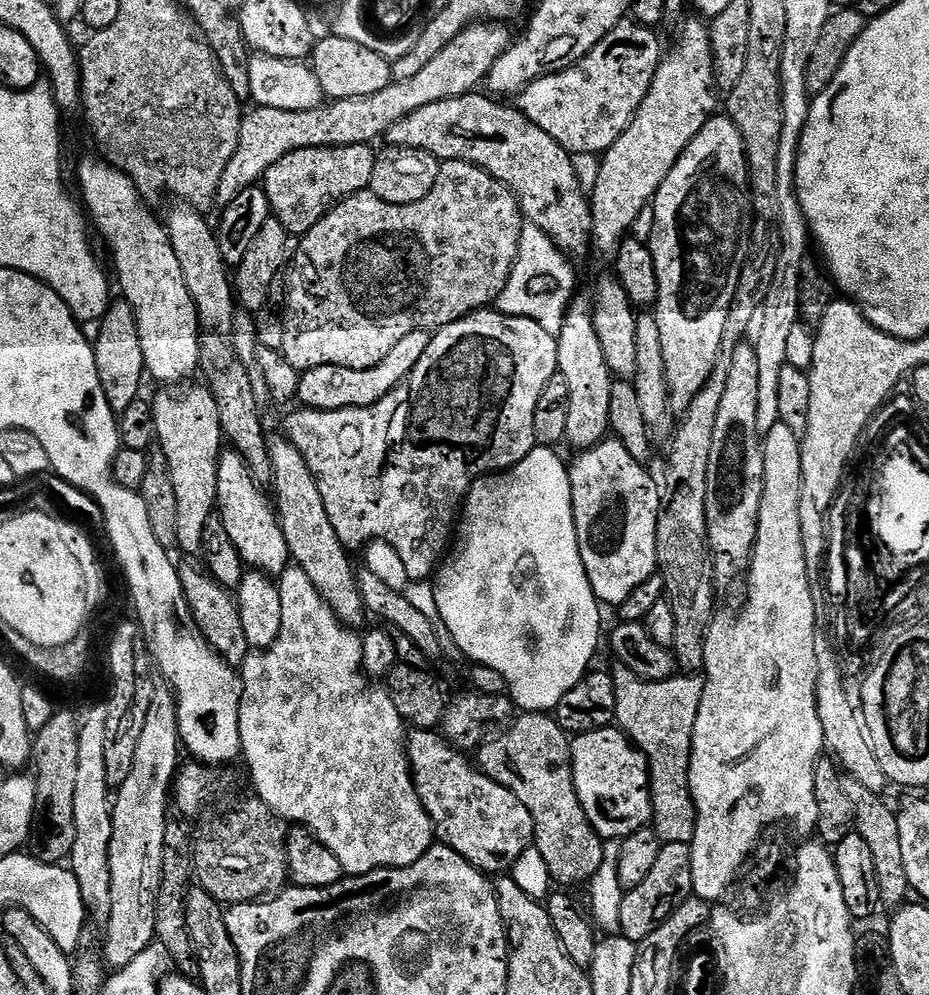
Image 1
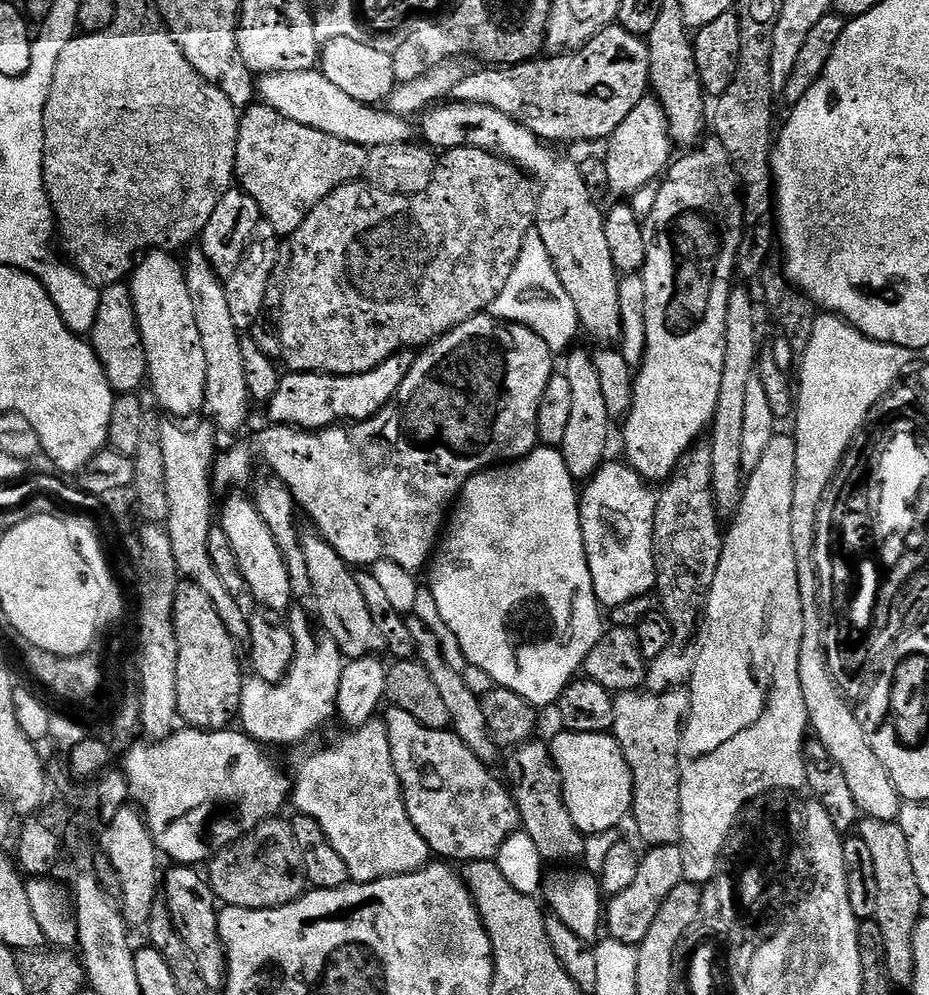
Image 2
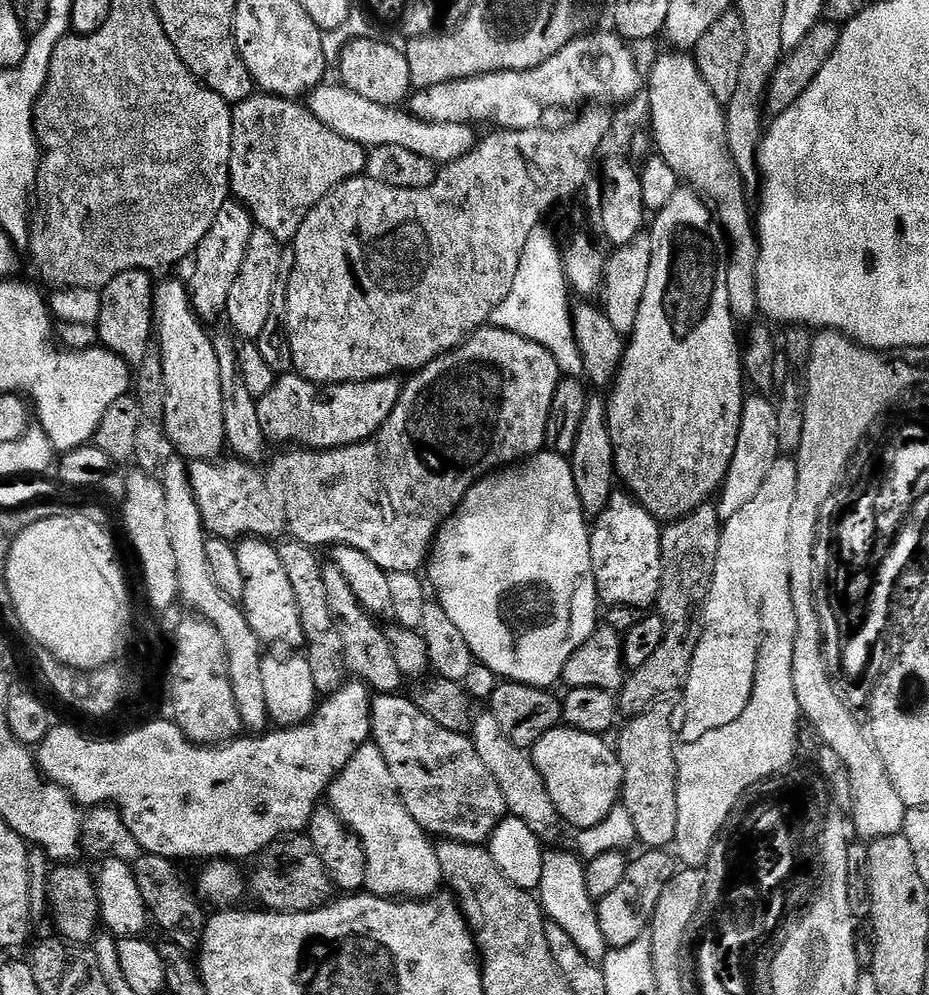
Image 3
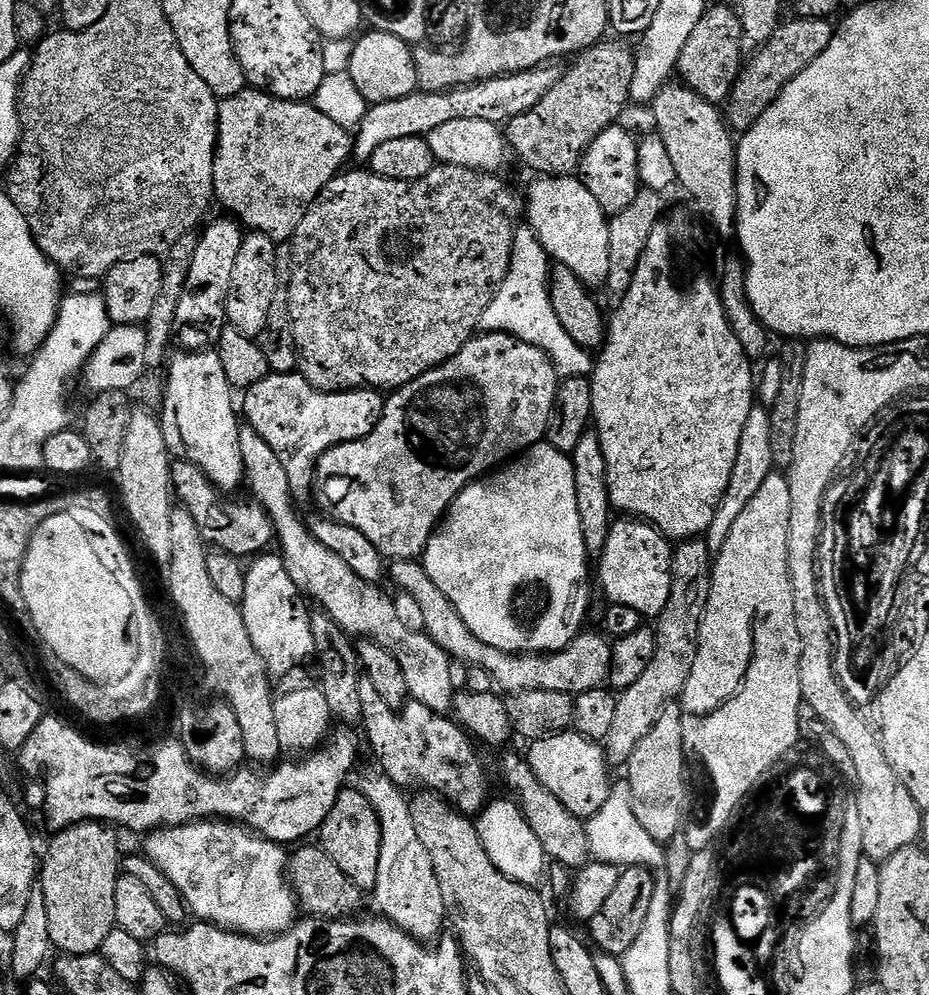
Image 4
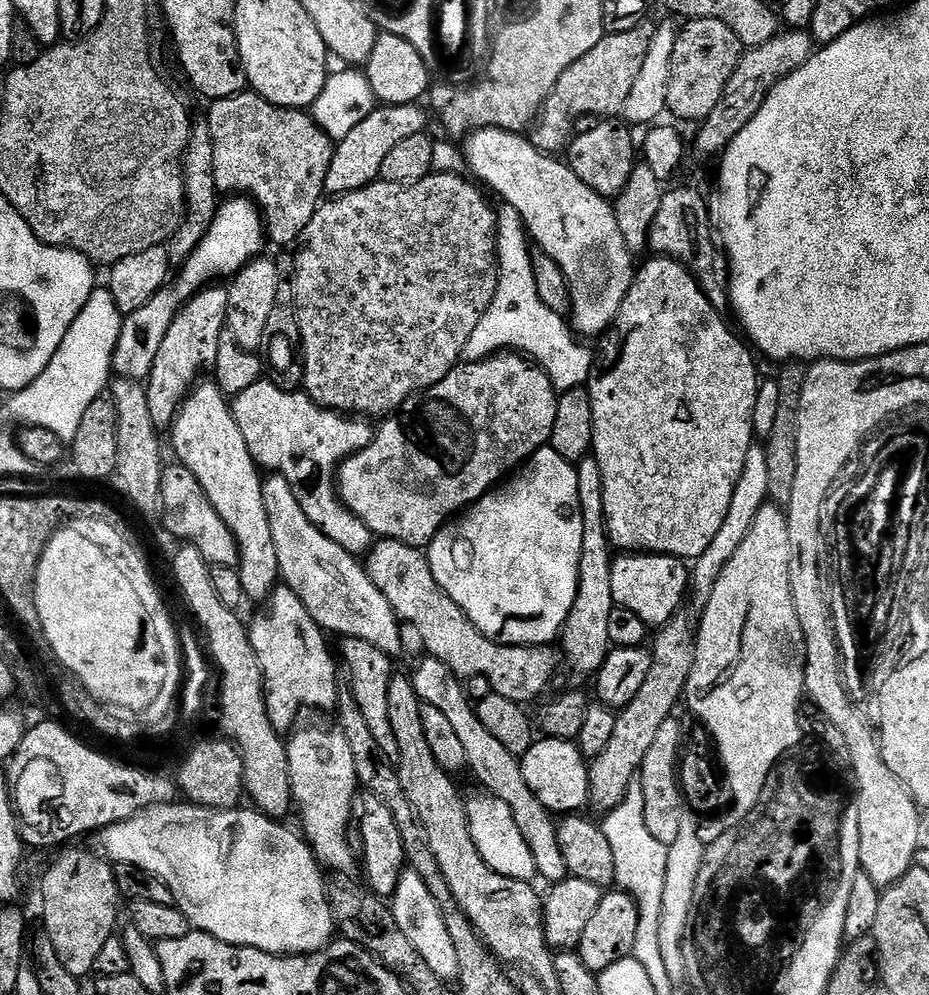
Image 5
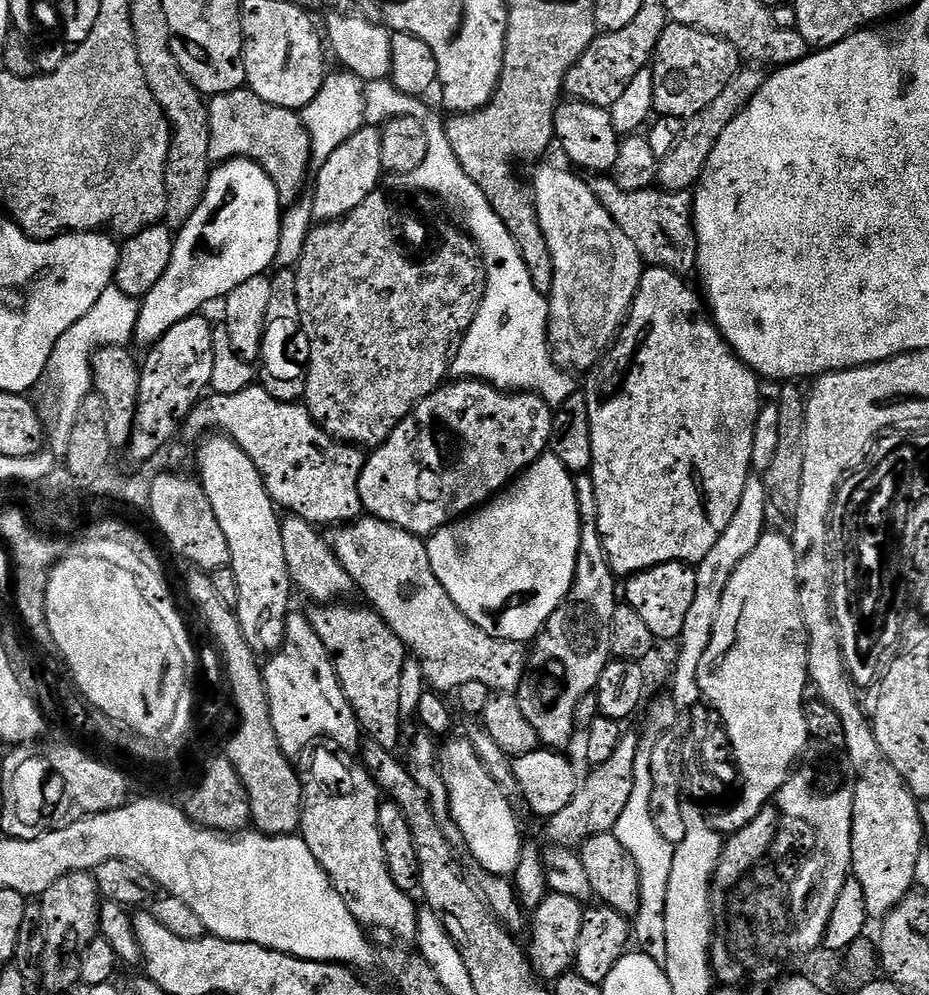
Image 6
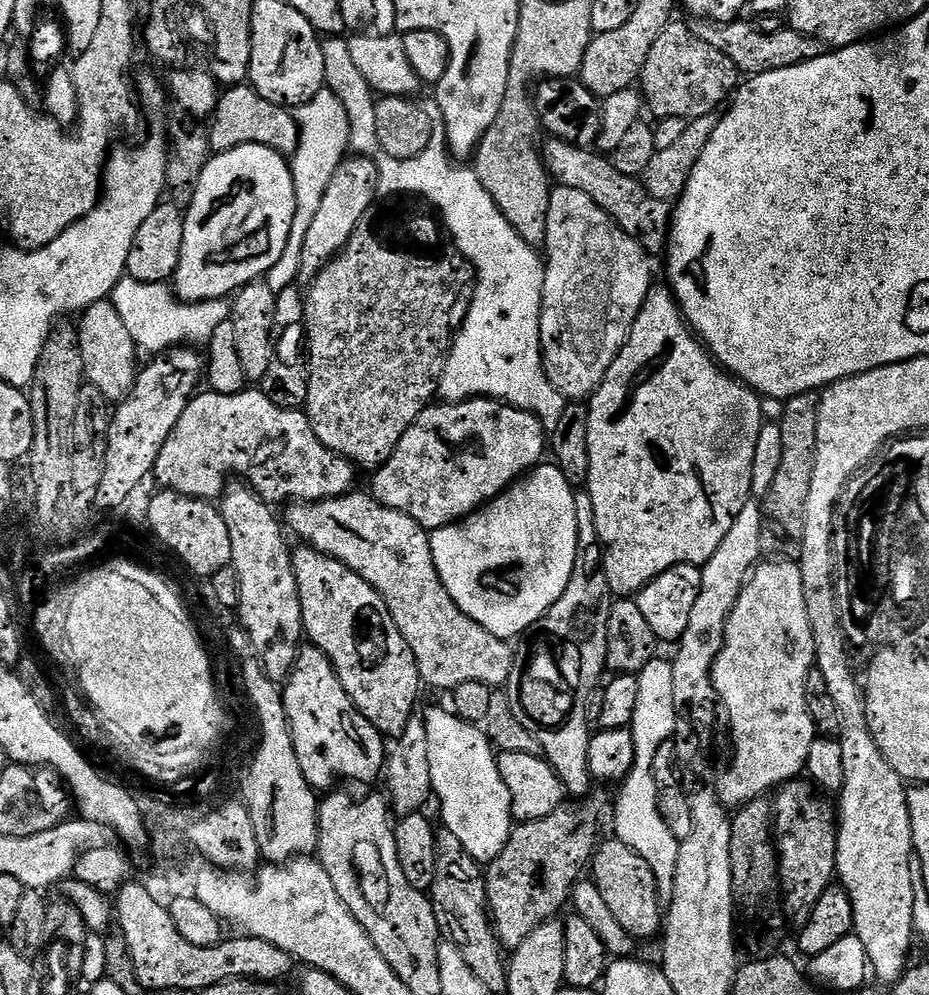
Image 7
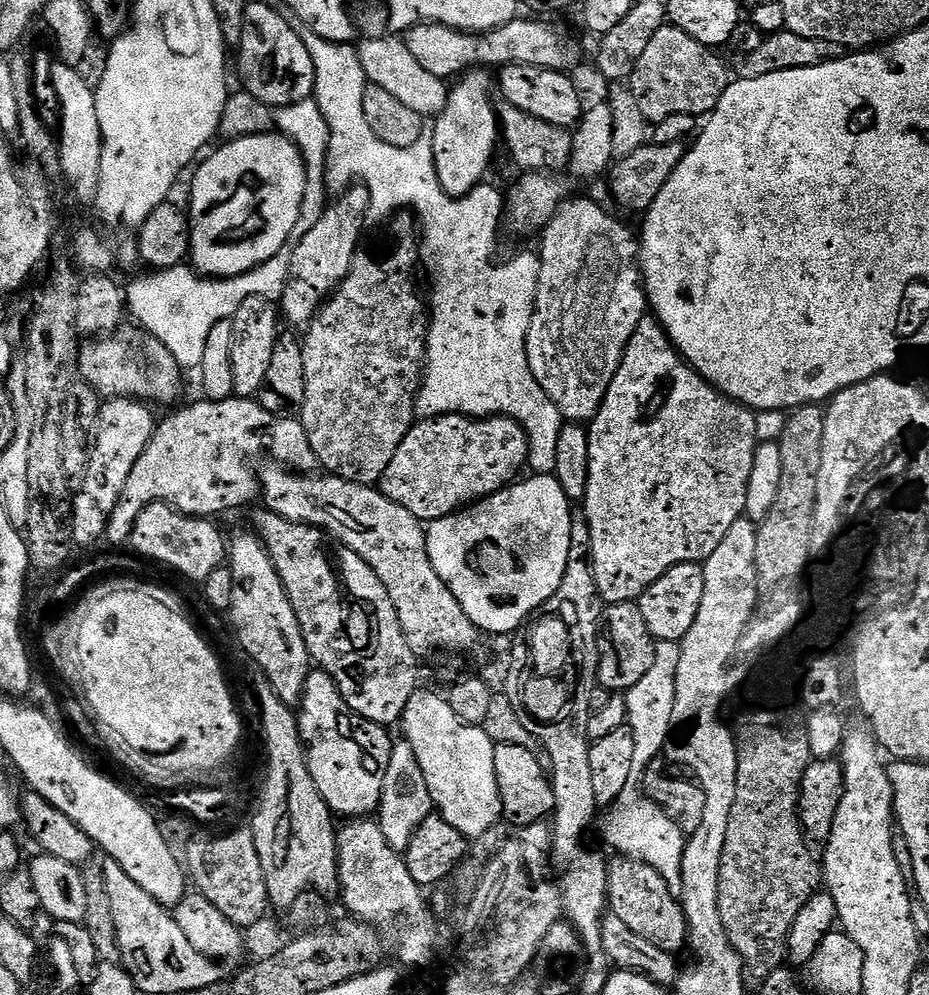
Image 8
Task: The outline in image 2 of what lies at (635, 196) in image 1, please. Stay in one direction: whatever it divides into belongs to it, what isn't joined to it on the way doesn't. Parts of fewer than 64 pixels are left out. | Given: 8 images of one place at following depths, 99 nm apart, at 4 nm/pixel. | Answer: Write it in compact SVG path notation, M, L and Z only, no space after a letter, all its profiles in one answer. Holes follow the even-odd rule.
M649 94L626 114L622 126L614 130L607 141L608 157L604 160L604 172L608 175L608 188L616 198L630 198L642 186L659 181L665 175L673 159L674 145L668 134L668 119L655 95Z

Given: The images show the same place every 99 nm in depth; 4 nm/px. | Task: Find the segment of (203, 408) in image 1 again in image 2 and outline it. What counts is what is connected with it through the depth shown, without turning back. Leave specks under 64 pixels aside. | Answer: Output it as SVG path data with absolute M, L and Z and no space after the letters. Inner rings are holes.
M164 422L160 425L162 455L166 465L166 498L170 498L170 514L166 529L170 546L174 546L174 560L179 575L192 580L210 597L210 602L218 609L226 630L238 642L248 639L248 617L240 605L241 601L218 578L214 562L210 562L210 530L214 527L214 508L212 512L212 466L218 455L216 436L218 432L211 423L203 422L197 428L183 428L180 422ZM172 423L172 424L168 424Z

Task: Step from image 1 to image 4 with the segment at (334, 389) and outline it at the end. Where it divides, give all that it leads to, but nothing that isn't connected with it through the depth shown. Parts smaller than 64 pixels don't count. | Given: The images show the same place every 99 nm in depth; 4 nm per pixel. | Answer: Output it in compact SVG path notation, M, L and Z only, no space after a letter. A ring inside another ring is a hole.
M299 371L269 374L265 380L247 389L243 396L242 416L247 427L254 429L262 442L278 454L286 466L292 495L300 502L313 495L316 463L340 444L365 440L380 425L386 403L379 391L369 387L354 392L318 392Z

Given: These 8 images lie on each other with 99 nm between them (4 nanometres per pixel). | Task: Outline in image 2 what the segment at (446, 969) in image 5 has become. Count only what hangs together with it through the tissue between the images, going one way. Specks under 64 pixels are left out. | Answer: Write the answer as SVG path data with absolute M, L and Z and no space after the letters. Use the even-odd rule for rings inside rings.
M383 719L371 720L344 735L348 736L301 762L290 788L295 811L318 822L357 884L418 871L429 863L430 853L406 814L404 791L394 770L394 758L390 758L390 738Z

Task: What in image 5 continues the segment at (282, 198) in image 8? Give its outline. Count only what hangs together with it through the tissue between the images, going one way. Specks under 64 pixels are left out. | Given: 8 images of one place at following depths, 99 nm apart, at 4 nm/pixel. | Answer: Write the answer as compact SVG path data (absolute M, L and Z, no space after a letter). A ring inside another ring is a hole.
M240 194L225 199L217 208L208 232L188 260L178 268L170 286L161 288L154 293L148 304L126 316L121 326L116 352L113 354L111 371L117 377L128 377L129 380L139 382L147 381L154 366L154 358L158 358L158 346L162 346L162 338L166 338L170 322L174 322L184 303L195 296L201 288L219 281L216 280L219 276L231 278L237 272L241 272L251 260L265 251L264 244L266 245L264 221L255 203Z

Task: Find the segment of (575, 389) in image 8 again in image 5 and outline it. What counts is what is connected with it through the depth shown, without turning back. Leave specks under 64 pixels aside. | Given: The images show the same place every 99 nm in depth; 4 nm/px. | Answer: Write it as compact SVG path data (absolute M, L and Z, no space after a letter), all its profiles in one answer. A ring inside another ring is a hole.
M478 128L463 141L462 153L467 171L472 171L471 175L481 185L489 184L501 196L499 199L503 203L514 206L535 247L550 254L550 258L562 266L572 303L571 327L581 337L603 337L620 313L622 302L634 279L634 253L626 246L622 230L618 230L615 207L605 197L590 190L590 186L586 186L586 182L582 182L582 178L578 178L578 174L574 174L574 170L563 159L547 152L539 152L527 135L507 132L501 128Z

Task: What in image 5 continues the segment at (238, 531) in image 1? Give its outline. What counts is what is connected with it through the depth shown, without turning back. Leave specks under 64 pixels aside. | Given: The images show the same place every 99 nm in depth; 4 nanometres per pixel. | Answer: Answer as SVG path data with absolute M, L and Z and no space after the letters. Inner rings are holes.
M277 586L261 608L264 609L253 618L252 624L250 620L248 637L262 670L270 722L276 732L288 734L293 731L296 715L303 708L335 709L338 699L336 664L328 649L329 637L316 625L314 618L310 618L310 610L302 606L302 598L298 598L294 590Z

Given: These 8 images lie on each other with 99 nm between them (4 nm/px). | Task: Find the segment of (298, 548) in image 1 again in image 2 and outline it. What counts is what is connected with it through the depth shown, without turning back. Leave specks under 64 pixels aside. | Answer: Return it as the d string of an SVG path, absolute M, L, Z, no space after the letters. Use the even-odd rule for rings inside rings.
M315 530L305 531L300 541L310 573L311 599L316 600L316 610L320 614L320 624L325 628L323 631L326 636L337 644L342 656L348 660L383 653L386 645L382 633L372 621L370 606L366 606L366 598L358 587L353 565L346 563L338 554L338 550L334 550L334 546L330 546L330 542L322 539Z

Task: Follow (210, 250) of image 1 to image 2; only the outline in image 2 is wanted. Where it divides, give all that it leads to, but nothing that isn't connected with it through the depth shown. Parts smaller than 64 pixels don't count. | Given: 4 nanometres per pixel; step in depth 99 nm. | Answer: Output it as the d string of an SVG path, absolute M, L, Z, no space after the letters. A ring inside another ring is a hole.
M196 246L188 254L188 260L183 261L184 277L190 290L190 302L194 302L194 322L198 322L202 350L206 354L204 412L221 433L240 432L248 420L248 404L253 403L246 386L246 366L242 363L242 332L234 326L234 318L230 315L230 306L226 303L225 281L210 266L204 249Z

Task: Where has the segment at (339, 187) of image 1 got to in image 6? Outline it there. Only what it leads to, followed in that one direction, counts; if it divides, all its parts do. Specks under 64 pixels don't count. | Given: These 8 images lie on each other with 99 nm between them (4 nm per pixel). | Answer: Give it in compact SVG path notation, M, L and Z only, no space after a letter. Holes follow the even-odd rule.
M245 86L211 97L207 101L210 124L209 158L219 166L228 160L253 160L274 182L280 192L281 205L291 206L301 199L304 179L309 179L312 143L301 113L291 108L262 102L258 94Z

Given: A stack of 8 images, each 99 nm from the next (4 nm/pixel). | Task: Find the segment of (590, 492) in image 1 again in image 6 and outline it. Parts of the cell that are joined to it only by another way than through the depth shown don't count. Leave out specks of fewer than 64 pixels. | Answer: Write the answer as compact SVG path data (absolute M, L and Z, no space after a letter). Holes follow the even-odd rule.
M659 564L648 568L645 572L637 572L635 576L627 577L622 588L622 596L626 603L638 610L638 615L645 620L650 634L654 634L657 641L679 641L682 626L686 623L686 614L694 603L696 589L696 569L686 564Z

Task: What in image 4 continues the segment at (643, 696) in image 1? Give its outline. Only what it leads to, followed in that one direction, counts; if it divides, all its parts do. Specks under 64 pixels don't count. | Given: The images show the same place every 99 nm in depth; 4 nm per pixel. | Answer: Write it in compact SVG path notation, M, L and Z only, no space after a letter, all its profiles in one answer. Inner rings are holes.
M679 703L668 704L662 710L654 730L638 742L638 750L628 759L626 786L632 795L632 809L646 834L659 844L667 846L675 836L681 835L680 823L684 820L684 780L686 784L686 753L684 751L684 726Z

